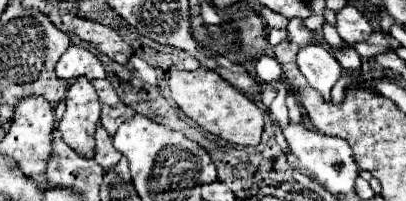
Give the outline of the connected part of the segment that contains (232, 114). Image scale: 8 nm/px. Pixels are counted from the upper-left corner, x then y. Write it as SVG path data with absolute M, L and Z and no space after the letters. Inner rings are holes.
M204 67L196 71L172 71L170 91L178 107L208 133L214 133L236 145L258 145L260 143L260 135L264 129L263 112L256 107L254 101L250 101L246 95L234 89L216 71L210 71Z

